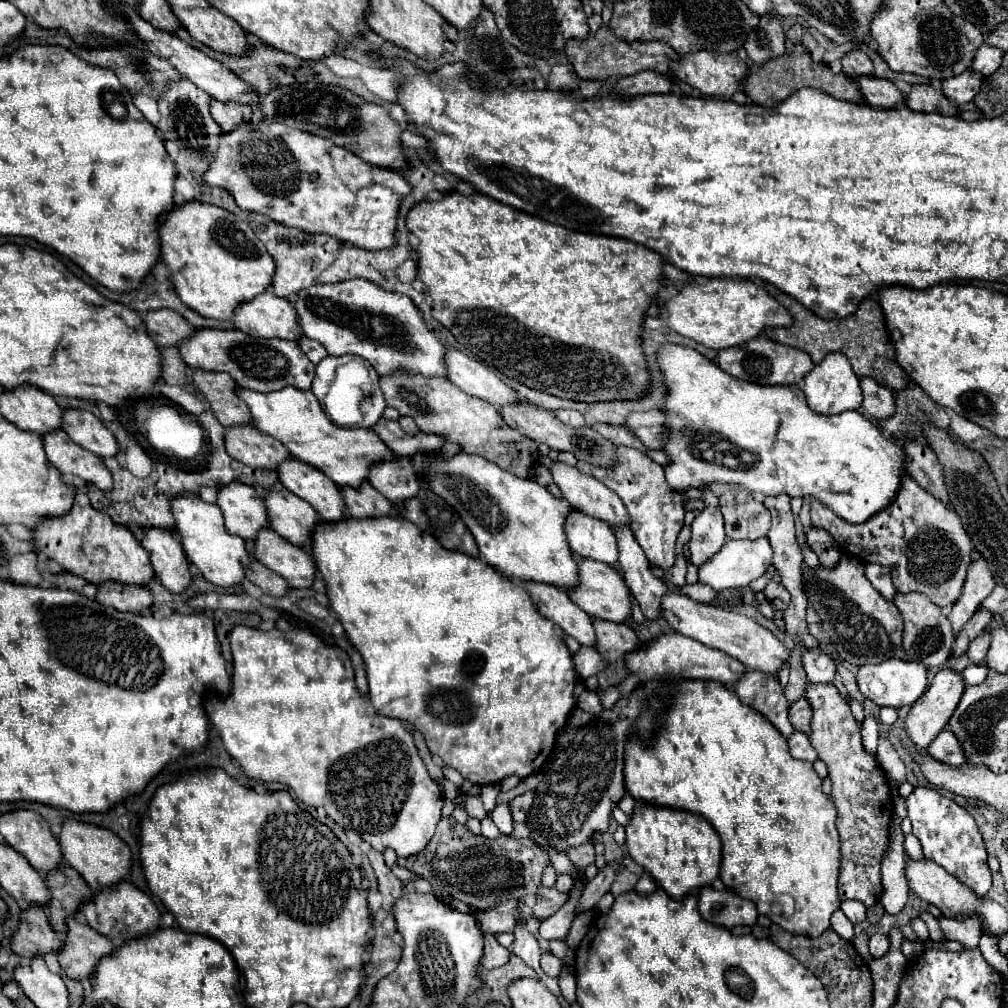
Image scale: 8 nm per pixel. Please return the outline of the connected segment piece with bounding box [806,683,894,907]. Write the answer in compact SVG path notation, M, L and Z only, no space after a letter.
M810 685L806 687L806 699L812 705L812 735L810 743L818 757L828 767L832 781L830 799L838 809L838 833L842 845L842 869L840 869L840 899L858 899L866 907L872 907L882 893L880 863L890 843L890 825L894 817L894 801L886 773L878 759L862 745L860 723L854 719L850 705L838 693L834 685Z

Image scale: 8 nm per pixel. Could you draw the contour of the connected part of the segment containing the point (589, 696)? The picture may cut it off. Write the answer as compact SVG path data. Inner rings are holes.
M582 691L582 695L578 697L578 707L592 713L592 715L598 715L602 711L602 705L600 705L600 699L594 691Z

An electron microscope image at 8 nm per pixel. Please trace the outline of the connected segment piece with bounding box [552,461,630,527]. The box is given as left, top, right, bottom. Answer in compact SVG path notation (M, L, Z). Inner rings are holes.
M554 461L552 477L554 483L562 489L564 499L568 499L582 513L610 523L610 527L630 527L630 515L622 499L598 479L592 479L590 475L580 473L576 467L564 465L560 461Z

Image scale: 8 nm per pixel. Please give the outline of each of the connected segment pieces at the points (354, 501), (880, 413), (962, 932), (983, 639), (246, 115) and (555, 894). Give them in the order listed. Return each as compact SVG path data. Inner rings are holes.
M364 483L360 491L352 487L342 487L342 495L348 507L350 517L364 519L364 517L386 517L392 511L392 503L386 501L370 483ZM388 503L388 505L386 505Z
M862 377L860 379L860 387L864 391L864 411L876 419L876 421L884 421L890 419L896 413L896 401L894 401L894 391L890 391L888 387L876 383L874 379Z
M970 915L970 917L964 919L964 921L956 921L956 919L942 917L938 923L940 923L940 927L942 927L946 939L962 943L964 949L974 949L974 947L978 947L978 939L980 939L978 915Z
M988 629L982 631L980 637L976 637L976 639L970 643L970 647L968 647L968 653L966 653L966 655L970 657L970 661L974 661L974 663L982 663L984 657L986 657L986 653L988 653L990 641L992 641L992 633L990 633Z
M212 101L210 109L212 109L212 117L216 119L216 123L224 131L230 131L230 127L238 127L240 121L250 121L252 119L252 109L244 107L244 105L238 105L238 103Z
M542 887L542 891L538 893L538 903L534 907L534 919L544 921L546 917L554 915L566 901L568 901L566 893L560 893L558 889Z

